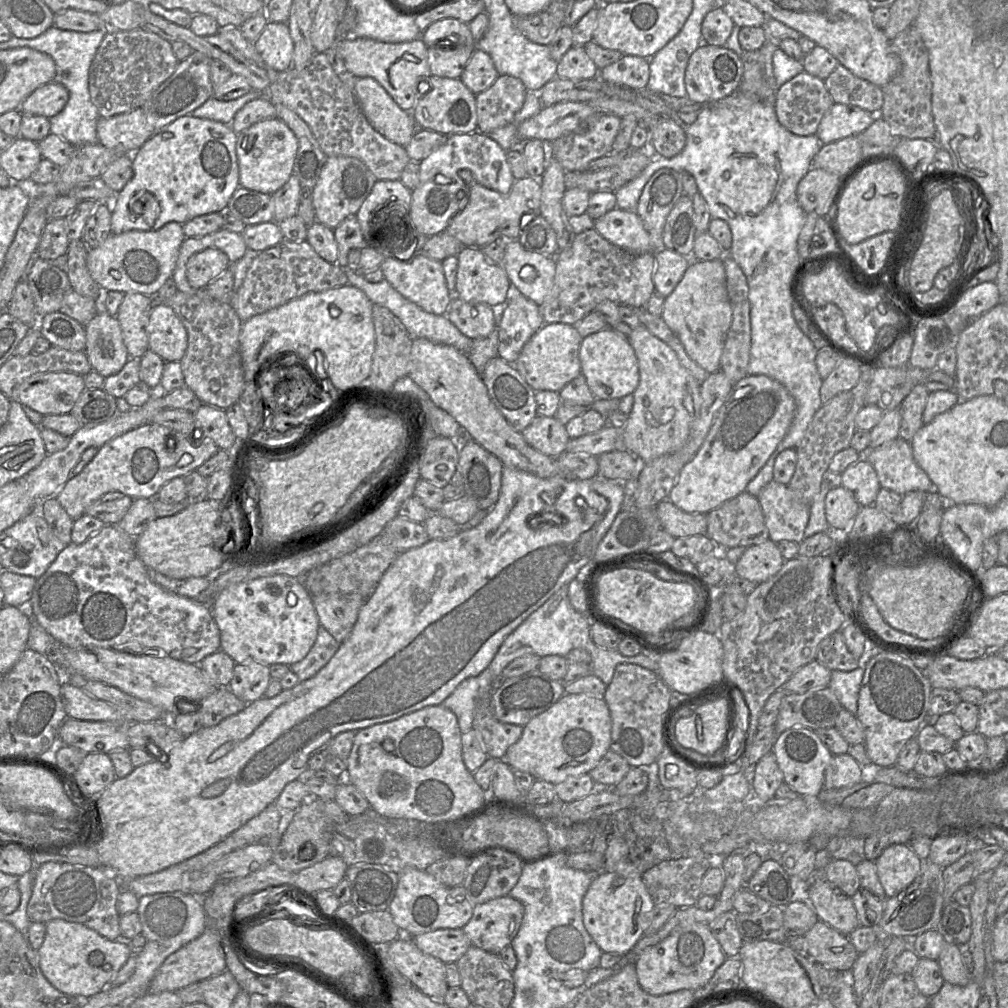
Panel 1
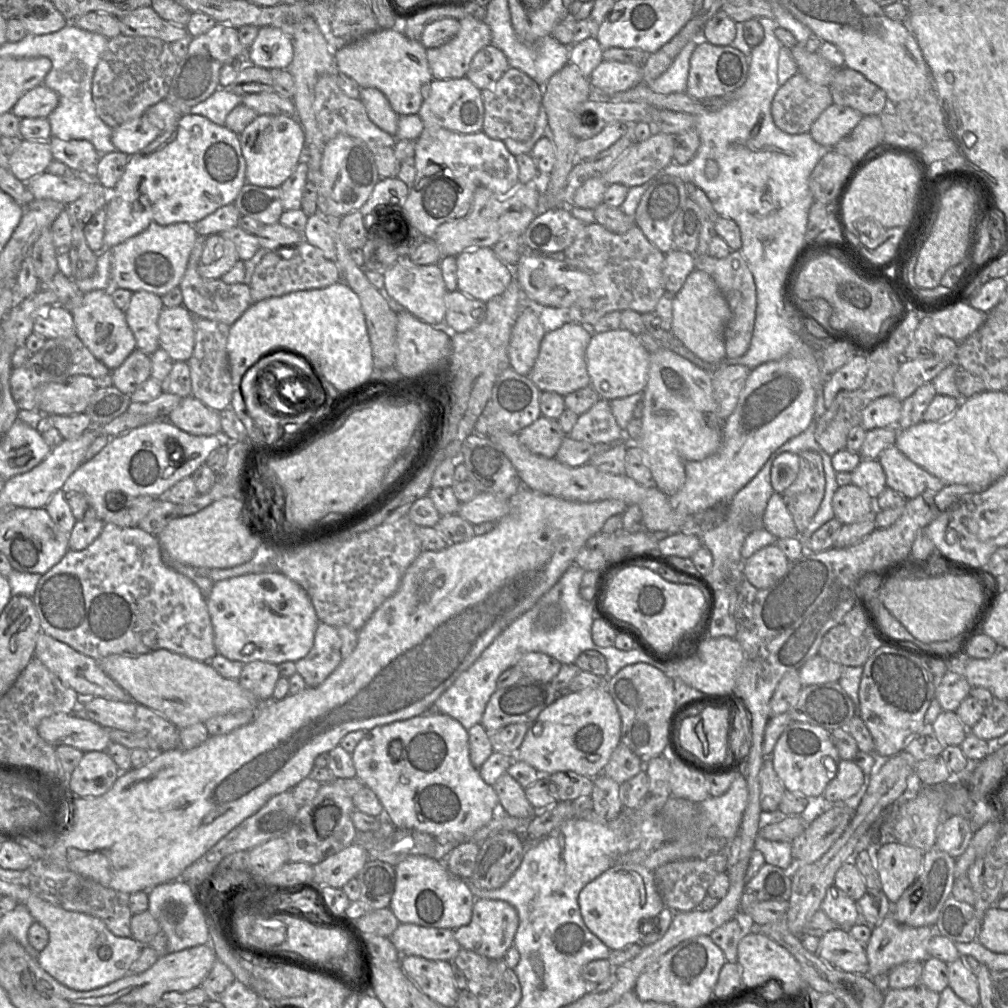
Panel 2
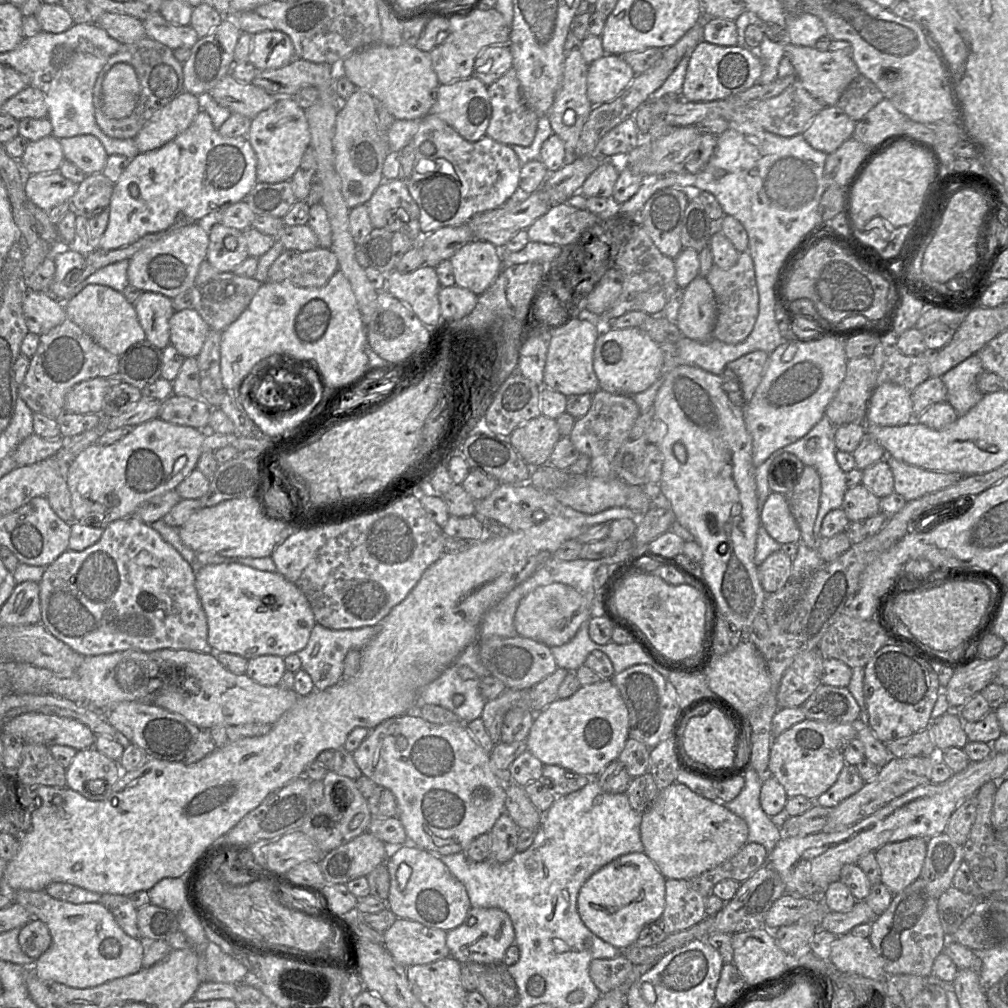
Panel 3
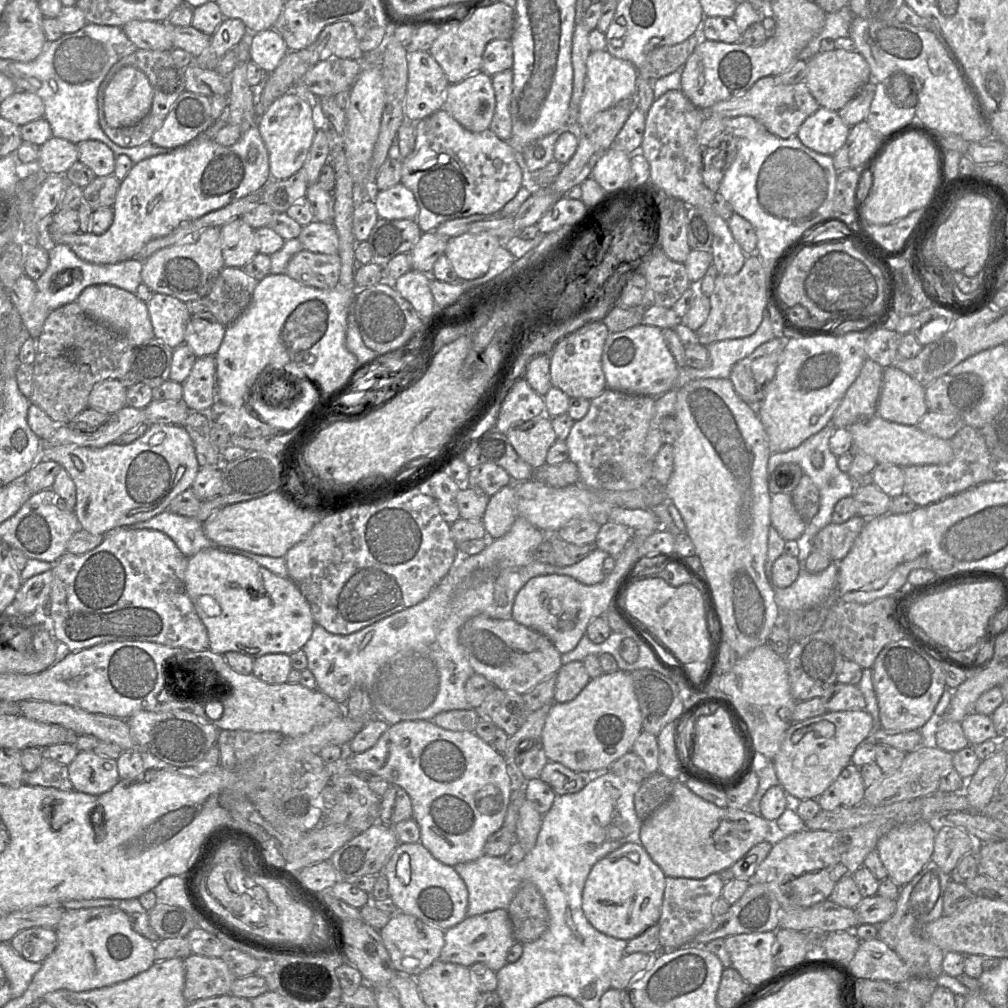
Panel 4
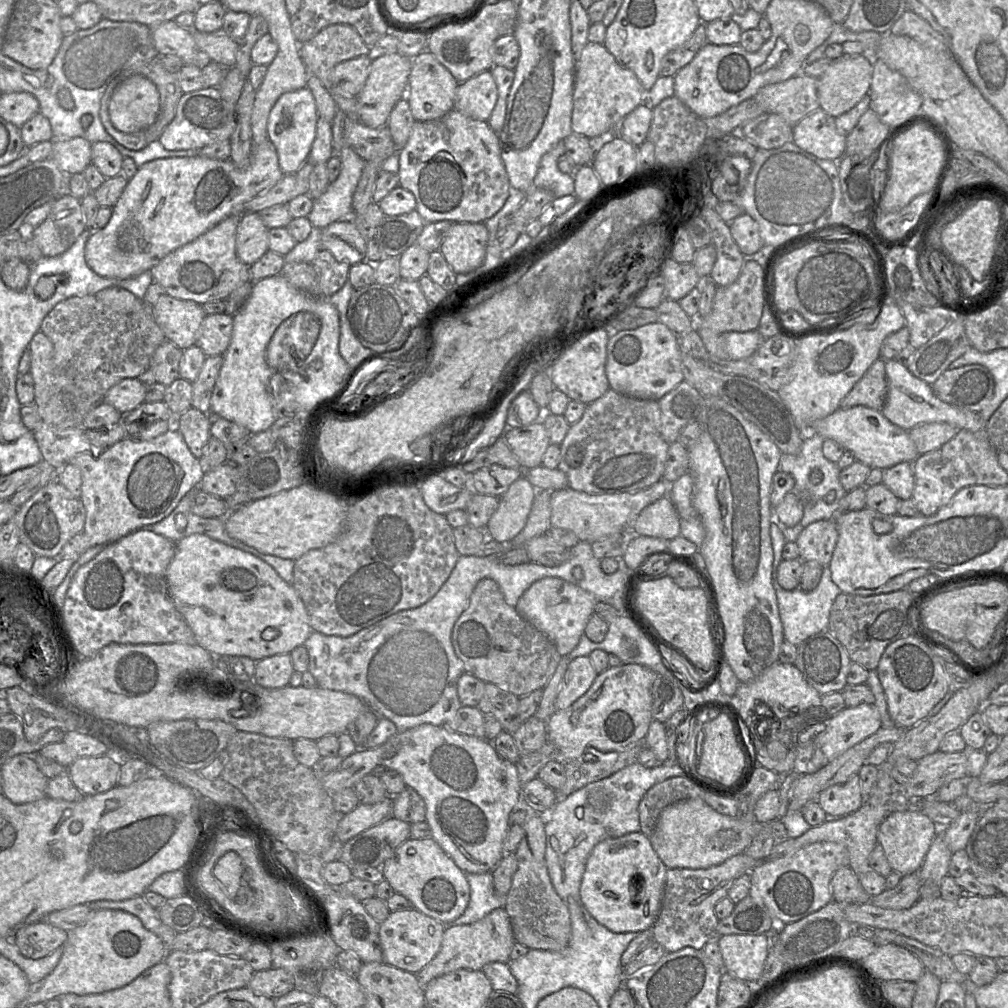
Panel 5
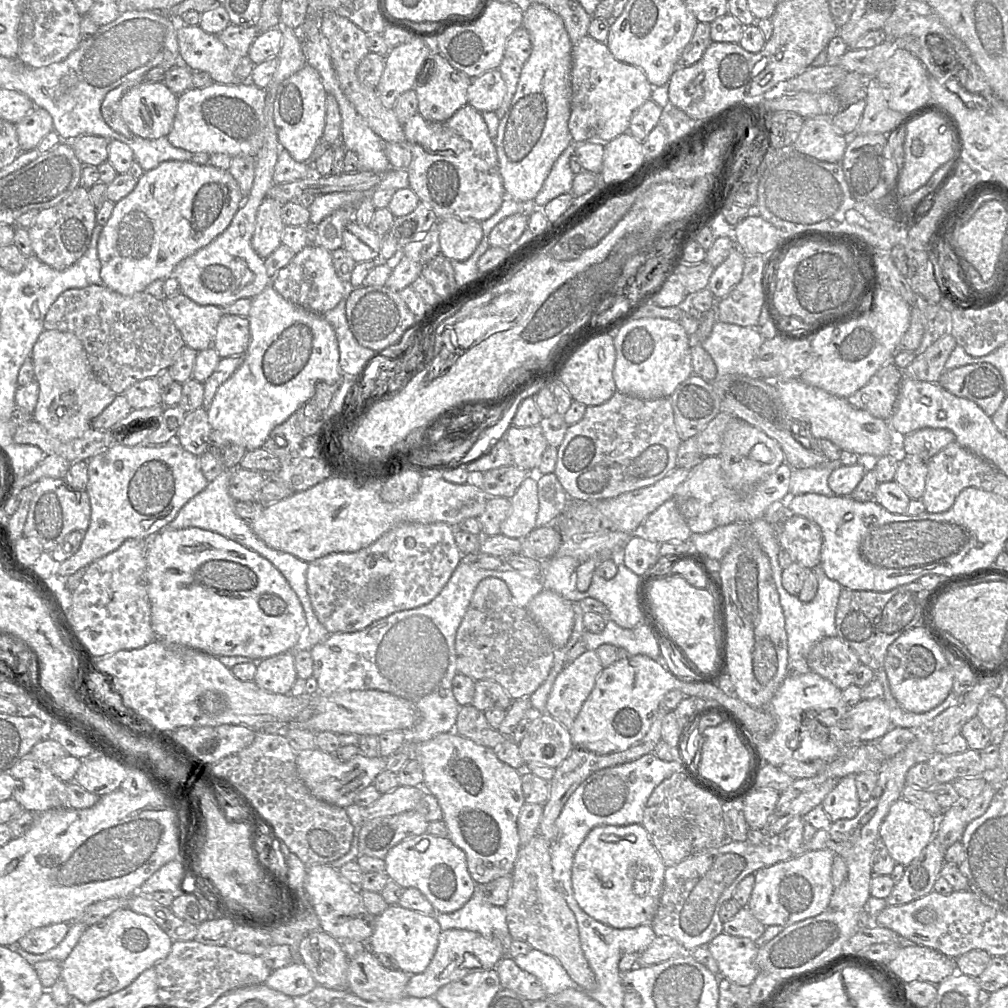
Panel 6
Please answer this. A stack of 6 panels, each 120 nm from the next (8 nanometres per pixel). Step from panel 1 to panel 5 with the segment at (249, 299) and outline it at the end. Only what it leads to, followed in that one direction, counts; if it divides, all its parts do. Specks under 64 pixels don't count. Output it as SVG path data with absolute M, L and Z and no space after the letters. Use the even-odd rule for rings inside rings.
M321 249L311 263L319 277L319 286L321 288L321 297L316 298L331 297L333 294L338 292L348 280L348 273L351 267L350 264L337 261L328 250Z

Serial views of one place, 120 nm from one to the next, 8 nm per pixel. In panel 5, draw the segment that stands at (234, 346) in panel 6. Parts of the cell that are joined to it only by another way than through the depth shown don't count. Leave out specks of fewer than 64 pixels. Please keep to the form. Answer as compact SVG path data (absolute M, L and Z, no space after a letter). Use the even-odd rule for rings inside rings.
M207 315L198 332L196 346L206 357L222 356L227 350L233 329L233 316Z

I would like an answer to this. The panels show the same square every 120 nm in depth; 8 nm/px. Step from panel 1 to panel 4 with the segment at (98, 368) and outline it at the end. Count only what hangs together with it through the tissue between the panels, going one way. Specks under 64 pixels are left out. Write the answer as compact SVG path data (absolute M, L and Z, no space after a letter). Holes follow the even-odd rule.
M95 284L86 287L76 302L91 318L123 335L133 347L155 338L147 305L133 293L113 285Z

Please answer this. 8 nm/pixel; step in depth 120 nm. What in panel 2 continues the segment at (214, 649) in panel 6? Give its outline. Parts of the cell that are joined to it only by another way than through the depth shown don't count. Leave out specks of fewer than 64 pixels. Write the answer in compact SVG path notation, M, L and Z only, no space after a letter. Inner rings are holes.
M281 572L245 574L218 581L213 584L206 604L213 627L215 649L229 660L243 664L263 661L278 665L302 659L313 646L319 622L314 606L305 590Z

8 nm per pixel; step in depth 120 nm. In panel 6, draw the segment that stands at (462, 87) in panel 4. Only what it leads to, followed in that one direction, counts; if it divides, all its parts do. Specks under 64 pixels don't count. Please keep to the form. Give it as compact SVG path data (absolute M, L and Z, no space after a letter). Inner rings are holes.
M499 69L472 78L467 91L467 104L479 112L495 112L502 104L506 85Z

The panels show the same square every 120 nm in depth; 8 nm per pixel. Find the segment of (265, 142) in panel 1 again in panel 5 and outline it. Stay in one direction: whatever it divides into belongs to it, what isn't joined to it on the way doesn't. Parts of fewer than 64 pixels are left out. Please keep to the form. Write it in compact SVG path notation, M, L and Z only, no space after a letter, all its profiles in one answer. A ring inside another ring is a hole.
M307 86L282 94L272 107L267 133L276 148L279 167L284 175L295 174L308 159L316 137L318 118L313 94Z

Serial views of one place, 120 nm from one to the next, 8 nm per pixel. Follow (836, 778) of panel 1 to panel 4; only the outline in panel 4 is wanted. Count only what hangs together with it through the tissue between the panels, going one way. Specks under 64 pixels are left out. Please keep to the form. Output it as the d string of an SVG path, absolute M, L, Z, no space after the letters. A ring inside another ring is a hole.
M850 763L839 777L817 798L822 810L851 808L864 802L866 787L860 768Z

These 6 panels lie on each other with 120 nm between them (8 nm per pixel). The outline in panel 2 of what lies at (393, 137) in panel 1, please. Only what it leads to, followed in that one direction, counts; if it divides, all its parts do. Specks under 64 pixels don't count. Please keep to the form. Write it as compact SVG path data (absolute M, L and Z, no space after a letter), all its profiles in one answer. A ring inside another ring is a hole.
M361 88L362 101L370 120L383 131L395 136L399 115L393 110L386 96L376 88Z

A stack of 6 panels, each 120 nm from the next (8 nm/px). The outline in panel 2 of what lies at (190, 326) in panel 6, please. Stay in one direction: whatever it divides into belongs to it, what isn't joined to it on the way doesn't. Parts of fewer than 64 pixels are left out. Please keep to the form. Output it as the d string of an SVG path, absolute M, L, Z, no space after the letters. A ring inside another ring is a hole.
M137 291L133 293L129 306L124 311L127 324L136 340L136 348L147 355L160 348L157 321L163 308L160 296Z

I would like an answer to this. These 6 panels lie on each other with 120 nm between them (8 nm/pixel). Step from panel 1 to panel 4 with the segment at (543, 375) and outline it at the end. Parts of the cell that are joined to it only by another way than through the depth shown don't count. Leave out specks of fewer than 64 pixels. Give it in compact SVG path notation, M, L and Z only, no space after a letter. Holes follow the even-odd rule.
M602 321L586 324L560 340L550 353L550 380L570 398L592 400L607 389L602 352L609 330Z

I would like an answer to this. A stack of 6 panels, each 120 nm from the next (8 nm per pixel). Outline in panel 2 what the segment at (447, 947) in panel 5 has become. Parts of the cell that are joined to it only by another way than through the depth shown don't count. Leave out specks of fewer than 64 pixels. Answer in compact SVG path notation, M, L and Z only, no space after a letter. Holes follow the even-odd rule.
M475 899L470 923L454 930L454 937L463 949L490 959L503 959L507 950L514 945L518 926L518 912L510 903L503 900Z

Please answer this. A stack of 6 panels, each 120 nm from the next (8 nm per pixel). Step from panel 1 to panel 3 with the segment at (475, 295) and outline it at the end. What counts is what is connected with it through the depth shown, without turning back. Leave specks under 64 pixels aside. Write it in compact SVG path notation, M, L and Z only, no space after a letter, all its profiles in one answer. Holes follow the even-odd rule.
M475 239L463 245L450 261L455 285L480 295L503 270L503 251L489 241Z

